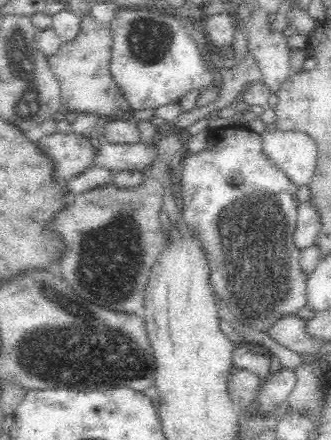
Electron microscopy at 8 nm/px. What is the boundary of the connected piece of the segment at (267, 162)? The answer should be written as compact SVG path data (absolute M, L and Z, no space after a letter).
M243 125L209 129L207 146L195 154L185 154L181 162L177 196L183 217L199 231L207 249L216 299L230 316L234 316L240 328L269 333L280 319L295 316L307 307L310 274L303 267L304 248L297 246L295 239L295 232L299 230L299 185L264 152L260 133Z

